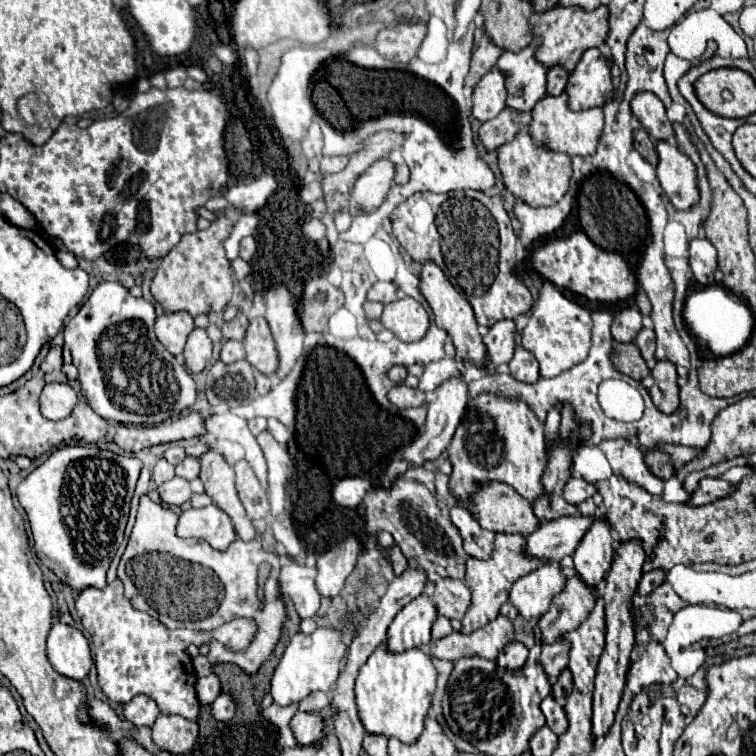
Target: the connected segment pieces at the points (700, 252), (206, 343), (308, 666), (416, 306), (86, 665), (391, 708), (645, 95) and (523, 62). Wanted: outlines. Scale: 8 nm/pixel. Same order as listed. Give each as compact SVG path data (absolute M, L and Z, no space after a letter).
M707 238L689 240L689 266L697 282L713 284L713 272L717 270L717 252Z
M195 328L185 344L183 350L185 364L191 372L203 372L211 360L211 340L203 328Z
M317 628L313 634L305 636L303 632L295 634L279 660L275 674L271 678L271 696L277 706L289 706L301 702L305 696L311 692L325 692L331 694L335 680L339 676L339 666L341 658L345 656L345 636L341 630L331 630L331 628Z
M403 298L385 306L381 324L403 342L417 342L427 334L429 316L415 298Z
M57 620L47 636L47 658L59 674L79 682L89 674L91 668L87 638L77 628Z
M381 642L369 660L359 668L359 676L355 680L357 710L365 730L371 734L395 736L405 744L415 742L423 732L423 720L435 692L435 674L431 656L421 648L395 654L387 652L385 642Z
M637 92L631 100L631 112L655 140L667 140L673 136L673 126L665 114L665 106L653 92Z
M527 46L517 54L503 52L497 68L505 74L507 108L531 112L545 96L547 82L547 68L535 60L535 46Z

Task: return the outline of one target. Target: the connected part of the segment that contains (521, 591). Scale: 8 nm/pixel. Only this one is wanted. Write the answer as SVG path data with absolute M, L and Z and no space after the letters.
M543 564L521 576L509 592L511 604L517 608L519 616L525 620L533 620L543 616L555 594L559 594L565 586L565 578L561 576L559 564Z

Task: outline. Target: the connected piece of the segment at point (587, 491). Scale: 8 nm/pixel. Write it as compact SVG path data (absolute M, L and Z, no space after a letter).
M569 478L567 484L565 484L565 494L563 496L565 496L565 500L569 504L579 506L583 500L591 498L595 492L597 492L595 486L589 484L589 482L585 482L583 478Z

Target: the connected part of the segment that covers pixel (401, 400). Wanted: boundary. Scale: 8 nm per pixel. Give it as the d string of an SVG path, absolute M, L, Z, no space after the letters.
M405 384L391 386L389 400L397 408L417 408L417 406L423 406L425 404L425 392L421 392L419 388L409 388Z

